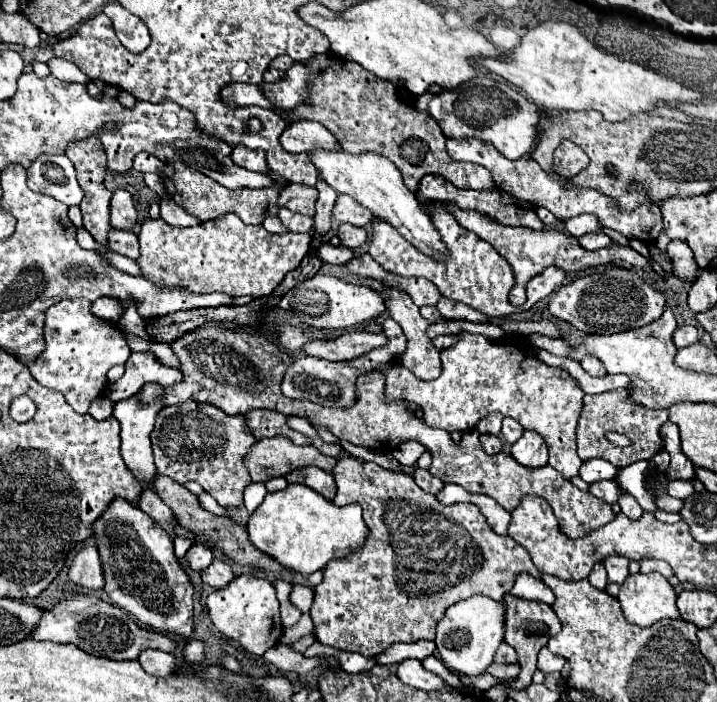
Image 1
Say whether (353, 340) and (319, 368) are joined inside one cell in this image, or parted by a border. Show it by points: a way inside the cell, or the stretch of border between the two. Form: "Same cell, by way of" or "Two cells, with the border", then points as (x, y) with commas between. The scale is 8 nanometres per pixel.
Two cells, with the border (308, 356), (327, 359), (333, 362), (351, 361), (386, 345), (388, 338), (383, 332)

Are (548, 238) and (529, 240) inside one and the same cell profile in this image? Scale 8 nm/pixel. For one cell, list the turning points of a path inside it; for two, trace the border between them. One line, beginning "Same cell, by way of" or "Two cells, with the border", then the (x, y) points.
Same cell, by way of (538, 238)

